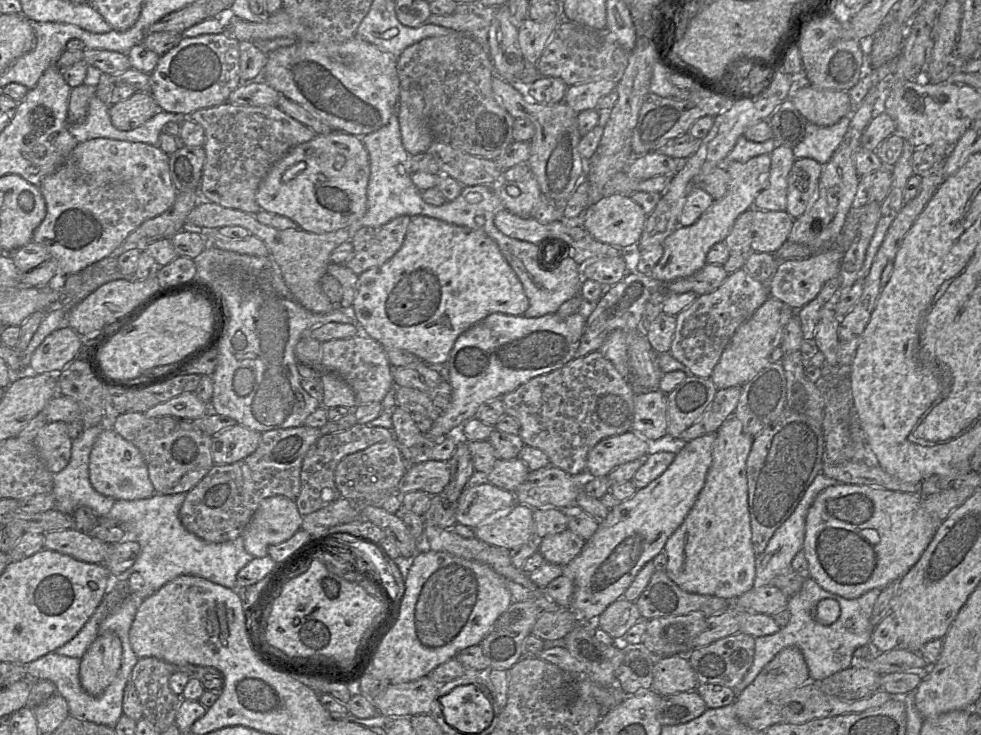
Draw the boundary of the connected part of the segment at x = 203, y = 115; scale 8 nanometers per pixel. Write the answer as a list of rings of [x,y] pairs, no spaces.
[[[225,102],[196,110],[188,118],[200,124],[206,135],[201,199],[252,215],[261,211],[256,192],[270,168],[290,149],[316,135],[276,106],[240,106]]]

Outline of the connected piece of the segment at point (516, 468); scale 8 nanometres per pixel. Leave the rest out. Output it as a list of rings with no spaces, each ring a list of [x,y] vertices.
[[[519,458],[497,459],[493,469],[483,479],[501,489],[515,493],[529,473],[528,466]]]

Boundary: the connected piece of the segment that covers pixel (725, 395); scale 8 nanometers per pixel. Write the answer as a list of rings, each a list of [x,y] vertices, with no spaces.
[[[730,387],[717,391],[713,401],[699,420],[680,434],[679,438],[686,442],[697,437],[716,433],[722,423],[734,414],[742,387]]]

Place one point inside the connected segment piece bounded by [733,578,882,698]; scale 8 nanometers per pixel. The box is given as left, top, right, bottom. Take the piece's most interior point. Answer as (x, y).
(827, 650)

